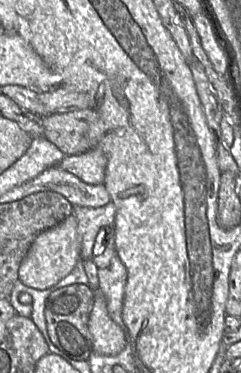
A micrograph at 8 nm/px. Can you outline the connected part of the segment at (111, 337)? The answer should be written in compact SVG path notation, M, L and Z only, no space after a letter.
M94 290L94 302L88 322L93 341L93 352L104 356L119 354L126 346L121 327L109 316L106 299L101 290Z

